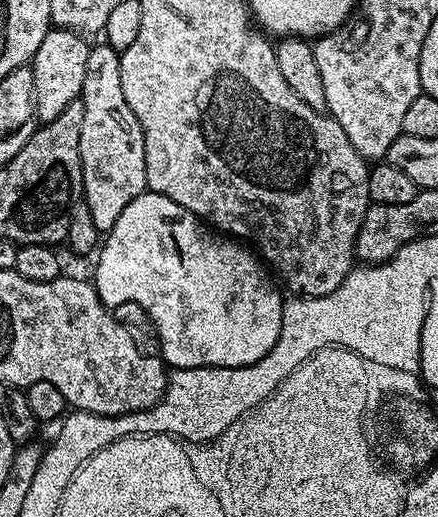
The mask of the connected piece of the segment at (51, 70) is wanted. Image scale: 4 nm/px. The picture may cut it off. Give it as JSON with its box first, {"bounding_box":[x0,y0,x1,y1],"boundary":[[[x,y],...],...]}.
{"bounding_box":[30,26,91,124],"boundary":[[[53,26],[46,37],[42,37],[42,45],[38,45],[30,60],[34,73],[36,118],[41,124],[54,121],[54,117],[62,114],[70,101],[80,98],[82,81],[86,78],[86,61],[90,61],[91,52],[89,40],[79,31],[67,31],[65,27]]]}

